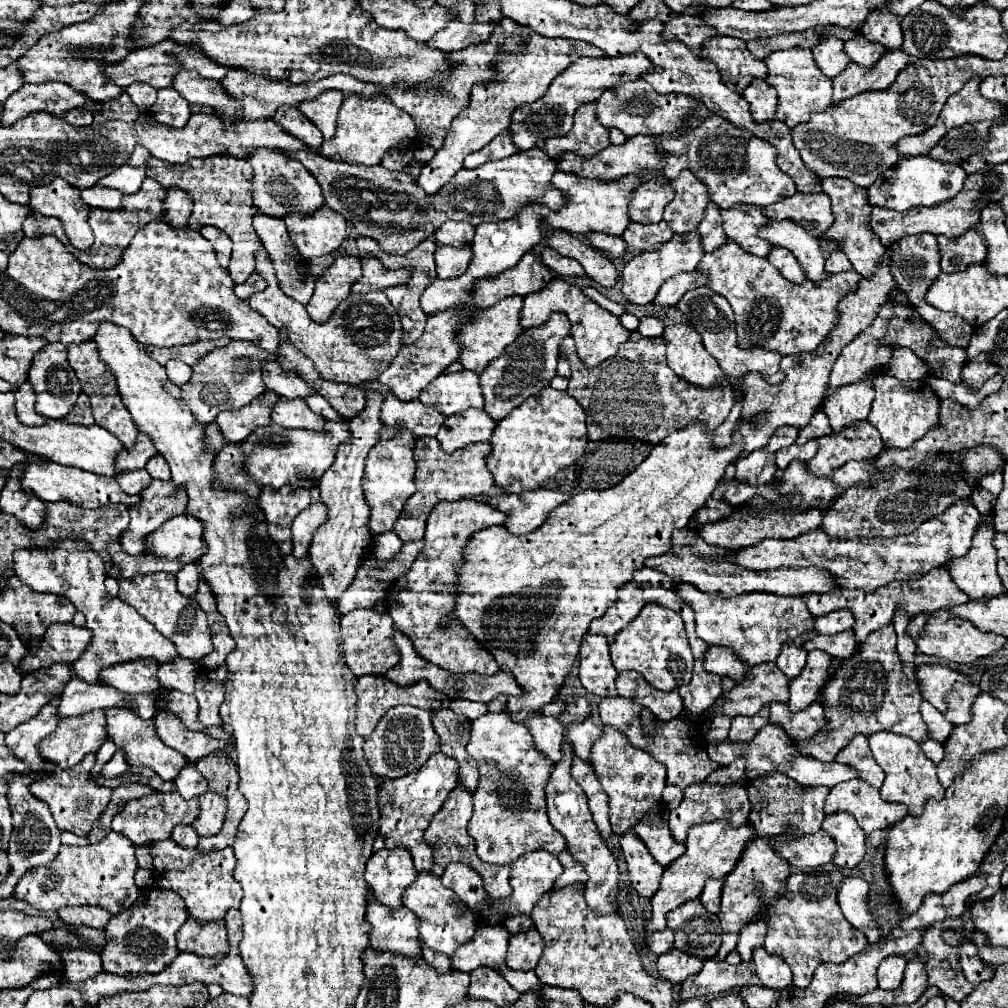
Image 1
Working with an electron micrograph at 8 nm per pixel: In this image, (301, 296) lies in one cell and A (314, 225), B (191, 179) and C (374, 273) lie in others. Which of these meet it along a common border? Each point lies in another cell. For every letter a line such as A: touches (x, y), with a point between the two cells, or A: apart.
A: touches (290, 238)
B: touches (255, 230)
C: apart

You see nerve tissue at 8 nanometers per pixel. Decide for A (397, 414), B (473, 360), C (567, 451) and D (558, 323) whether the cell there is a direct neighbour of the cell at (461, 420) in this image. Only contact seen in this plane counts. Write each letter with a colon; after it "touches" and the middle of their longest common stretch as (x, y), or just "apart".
A: touches (440, 426)
B: apart
C: touches (492, 432)
D: touches (489, 416)

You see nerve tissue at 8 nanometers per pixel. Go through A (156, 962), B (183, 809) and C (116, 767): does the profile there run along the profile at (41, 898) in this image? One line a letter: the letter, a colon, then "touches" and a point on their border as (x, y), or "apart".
A: touches (130, 906)
B: touches (125, 836)
C: apart

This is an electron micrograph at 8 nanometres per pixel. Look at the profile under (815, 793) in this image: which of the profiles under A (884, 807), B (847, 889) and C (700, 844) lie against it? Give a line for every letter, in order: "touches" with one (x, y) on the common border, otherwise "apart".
A: touches (825, 801)
B: apart
C: touches (754, 827)

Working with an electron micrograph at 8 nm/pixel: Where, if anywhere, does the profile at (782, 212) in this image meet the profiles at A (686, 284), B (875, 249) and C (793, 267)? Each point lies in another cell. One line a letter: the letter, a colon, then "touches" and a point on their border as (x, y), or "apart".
A: apart
B: touches (831, 212)
C: apart

